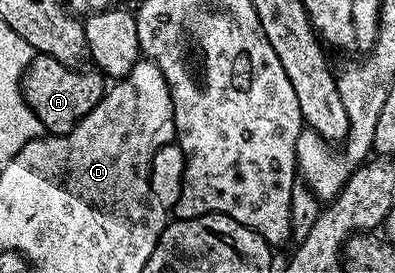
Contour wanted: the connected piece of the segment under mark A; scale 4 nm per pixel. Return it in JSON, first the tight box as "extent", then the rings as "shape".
{"extent":[20,54,106,135],"shape":[[[36,54],[32,63],[24,69],[24,78],[20,88],[24,92],[26,104],[38,116],[41,127],[49,135],[65,134],[87,116],[102,100],[106,93],[106,78],[99,69],[89,68],[85,74],[79,74],[79,69],[54,60],[54,56]]]}

